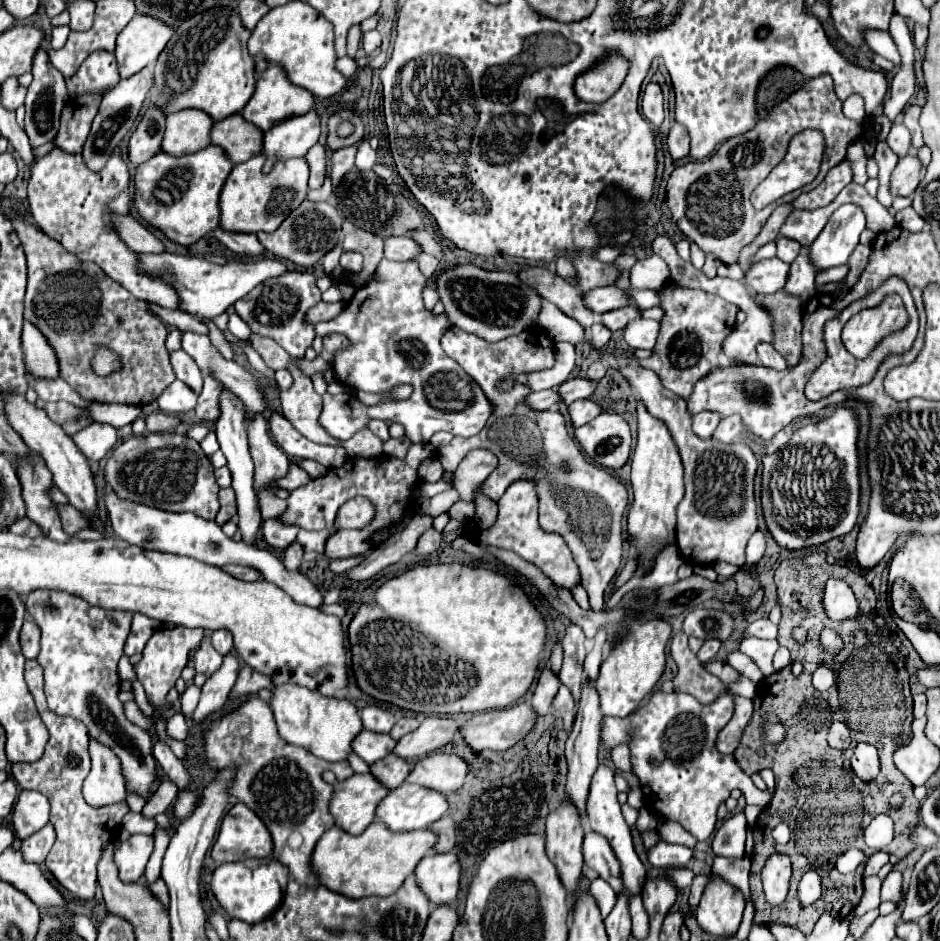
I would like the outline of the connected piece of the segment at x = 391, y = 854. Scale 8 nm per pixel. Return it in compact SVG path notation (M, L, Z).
M374 821L362 835L350 835L340 827L328 829L324 837L320 837L314 855L312 865L316 873L320 873L320 883L336 893L344 893L348 897L388 897L400 885L404 879L416 869L420 859L432 851L438 837L430 829L424 831L408 831L408 833L392 833L390 829L384 829L380 821Z

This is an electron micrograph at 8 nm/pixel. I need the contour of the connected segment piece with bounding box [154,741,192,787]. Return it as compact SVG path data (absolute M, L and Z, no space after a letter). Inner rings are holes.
M158 741L158 743L154 745L154 757L156 757L158 765L164 769L164 773L170 777L170 781L172 781L174 785L184 787L184 785L192 783L192 775L184 769L182 761L172 753L172 749L170 749L166 743Z

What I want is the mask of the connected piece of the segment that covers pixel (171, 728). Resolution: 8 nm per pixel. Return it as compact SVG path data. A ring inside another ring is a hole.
M176 713L176 715L172 715L170 719L168 719L168 733L172 735L172 737L176 737L176 739L186 739L186 735L188 735L188 725L186 725L186 719L184 719L184 715L182 713Z

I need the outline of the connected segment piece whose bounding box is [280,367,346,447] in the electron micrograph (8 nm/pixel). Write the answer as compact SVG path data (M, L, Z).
M290 367L294 375L294 387L280 393L284 417L310 441L344 447L346 441L334 439L326 429L320 425L320 411L322 411L322 397L312 389L310 377L302 375L298 369Z

